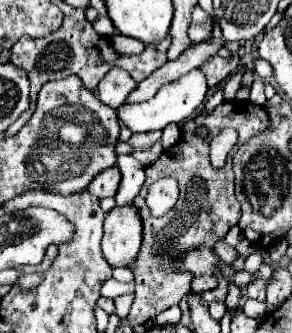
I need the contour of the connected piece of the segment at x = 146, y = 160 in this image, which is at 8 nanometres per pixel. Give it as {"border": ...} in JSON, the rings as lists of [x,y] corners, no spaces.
{"border":[[[158,141],[149,149],[149,151],[134,151],[131,155],[140,161],[144,167],[147,167],[154,163],[164,151],[163,146],[160,141]]]}

